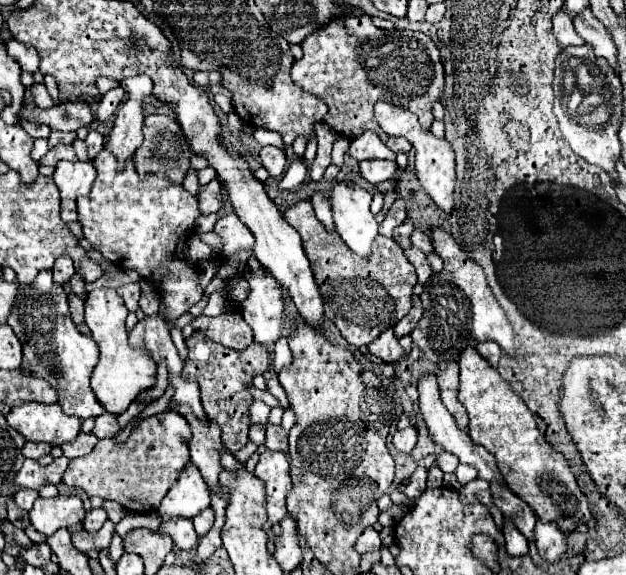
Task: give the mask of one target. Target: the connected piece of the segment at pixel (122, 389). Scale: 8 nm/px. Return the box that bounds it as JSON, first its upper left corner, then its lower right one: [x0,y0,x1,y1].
[85,287,157,415]

